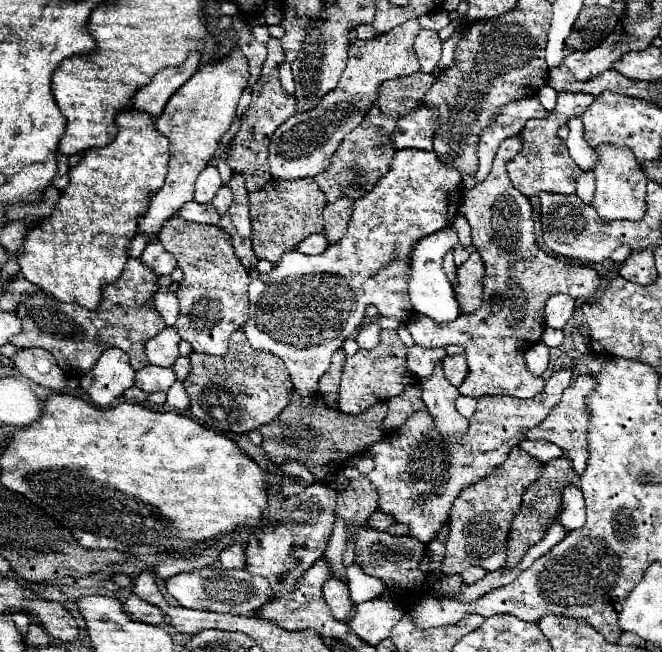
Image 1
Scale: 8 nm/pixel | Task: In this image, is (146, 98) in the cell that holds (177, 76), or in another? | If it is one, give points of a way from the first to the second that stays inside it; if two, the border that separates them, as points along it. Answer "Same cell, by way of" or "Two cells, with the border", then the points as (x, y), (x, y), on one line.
Same cell, by way of (162, 85)

